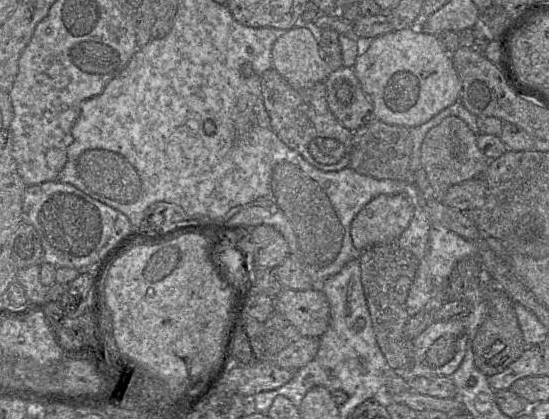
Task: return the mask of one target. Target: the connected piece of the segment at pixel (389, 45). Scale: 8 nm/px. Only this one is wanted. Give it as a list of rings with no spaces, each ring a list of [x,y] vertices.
[[[408,26],[399,30],[394,30],[392,32],[380,35],[372,39],[371,41],[363,41],[363,53],[358,55],[356,62],[353,66],[353,70],[361,84],[364,93],[367,95],[367,97],[369,98],[369,100],[373,105],[375,118],[389,125],[398,125],[398,126],[404,126],[406,128],[411,128],[411,127],[419,126],[429,121],[440,111],[442,111],[443,109],[447,108],[448,106],[458,101],[459,94],[461,91],[461,81],[453,66],[452,54],[453,53],[447,52],[442,47],[442,45],[440,44],[440,42],[438,41],[435,35],[421,31],[417,26]]]

